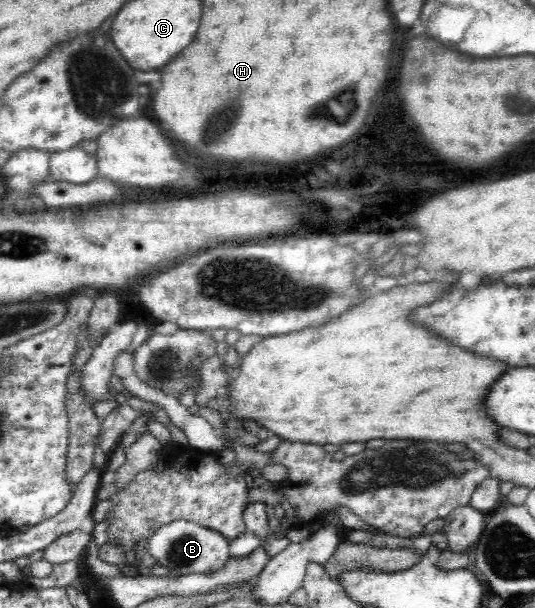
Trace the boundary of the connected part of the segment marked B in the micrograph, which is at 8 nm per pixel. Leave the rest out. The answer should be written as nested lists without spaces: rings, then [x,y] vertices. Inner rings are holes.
[[[178,519],[159,527],[147,539],[147,552],[157,562],[157,565],[167,569],[172,575],[186,576],[194,573],[207,573],[217,571],[223,567],[230,557],[228,539],[214,529],[207,529],[202,525]]]

